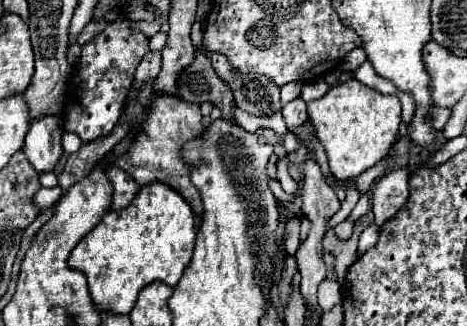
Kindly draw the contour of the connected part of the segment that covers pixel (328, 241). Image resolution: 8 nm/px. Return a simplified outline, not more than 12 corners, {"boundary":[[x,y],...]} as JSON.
{"boundary":[[356,222],[350,239],[332,229],[322,239],[324,253],[332,253],[338,283],[358,259],[359,236],[370,222]]}

